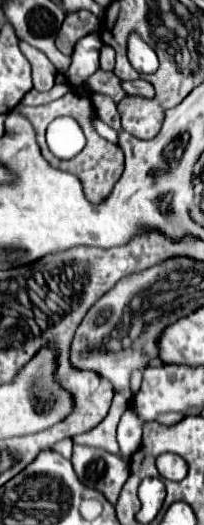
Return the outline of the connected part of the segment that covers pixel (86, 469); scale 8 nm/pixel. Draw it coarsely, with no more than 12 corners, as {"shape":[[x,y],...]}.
{"shape":[[73,447],[79,481],[117,505],[129,467],[95,447]]}

